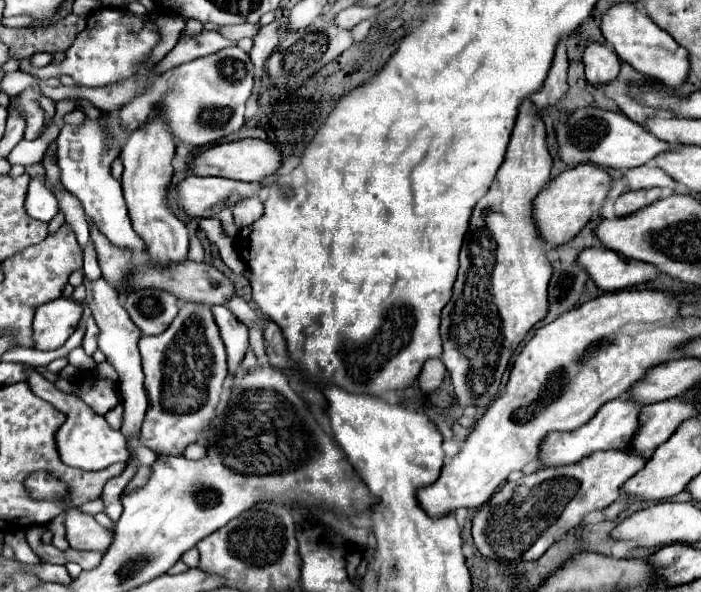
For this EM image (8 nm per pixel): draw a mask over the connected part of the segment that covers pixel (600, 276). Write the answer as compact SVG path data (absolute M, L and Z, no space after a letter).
M587 248L577 256L577 264L601 290L623 290L657 278L651 264L629 260L607 248Z

